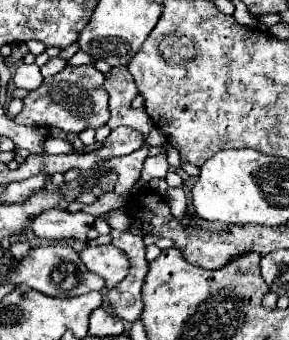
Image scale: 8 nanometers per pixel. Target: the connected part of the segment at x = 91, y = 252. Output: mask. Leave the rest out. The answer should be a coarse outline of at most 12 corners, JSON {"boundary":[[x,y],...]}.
{"boundary":[[113,243],[85,247],[79,257],[109,289],[127,277],[127,255]]}

